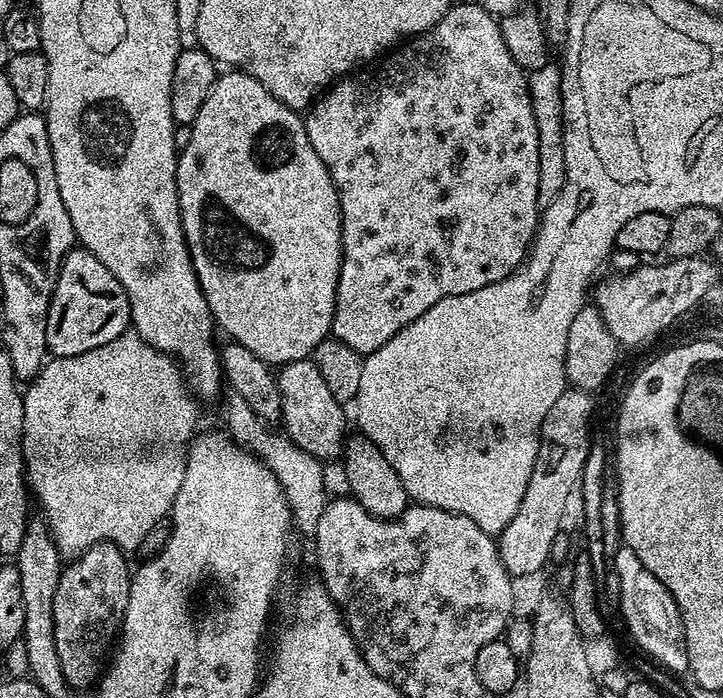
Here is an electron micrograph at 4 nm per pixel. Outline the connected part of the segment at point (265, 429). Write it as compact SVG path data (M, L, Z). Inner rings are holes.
M231 393L223 410L222 416L226 424L225 429L232 439L243 448L246 448L257 460L263 462L264 468L274 474L280 484L283 494L292 511L293 525L297 533L315 535L318 520L328 501L328 494L324 488L324 472L321 461L312 455L306 454L298 445L293 443L287 433L277 430L257 416L244 398Z

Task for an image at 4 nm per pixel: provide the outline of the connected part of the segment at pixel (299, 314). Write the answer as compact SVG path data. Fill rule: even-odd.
M228 70L225 73L225 76L224 73L217 75L214 86L210 90L210 98L206 98L206 102L202 102L202 110L198 110L198 118L194 118L194 122L188 128L186 146L179 149L178 152L176 189L180 199L180 217L186 242L200 240L200 236L204 236L204 212L200 212L200 208L204 208L204 204L208 204L208 200L220 200L220 204L224 204L224 208L231 210L232 216L240 216L240 220L244 220L244 224L248 224L248 228L252 228L252 232L256 232L256 236L260 236L260 256L248 256L248 260L244 260L244 256L192 256L192 265L198 274L202 294L212 311L213 321L221 329L224 327L233 341L252 350L267 365L283 366L292 360L309 359L317 346L323 340L329 339L336 309L340 263L344 261L340 199L338 190L334 186L322 158L318 158L318 154L314 154L314 146L310 146L310 138L306 138L306 126L301 113L297 109L278 102L278 98L274 94L270 94L270 90L266 90L266 86L262 86L262 82L258 82L258 78L235 70ZM240 264L248 264L248 268L240 270Z

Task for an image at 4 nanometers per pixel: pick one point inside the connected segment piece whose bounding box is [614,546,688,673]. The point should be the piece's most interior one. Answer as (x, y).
(653, 618)

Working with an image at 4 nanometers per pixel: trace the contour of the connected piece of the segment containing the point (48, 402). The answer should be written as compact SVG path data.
M129 330L118 338L114 338L114 342L106 342L106 346L98 346L98 350L86 350L86 354L49 359L40 369L40 373L23 389L22 395L24 398L24 442L22 447L26 465L26 480L30 485L31 495L35 499L37 496L41 506L44 507L43 519L48 525L49 532L52 533L61 557L81 556L90 546L105 542L117 544L124 549L125 553L132 554L132 551L155 530L156 523L163 516L165 519L171 513L172 504L176 501L176 495L182 486L186 449L197 431L197 401L186 383L186 377L179 363L168 353L159 352L154 346L150 346L136 331Z

